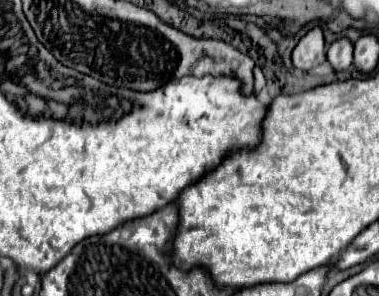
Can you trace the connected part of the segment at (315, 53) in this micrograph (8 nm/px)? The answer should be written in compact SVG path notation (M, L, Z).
M312 29L308 31L296 49L292 51L292 65L294 69L300 71L310 71L312 67L320 65L326 61L326 49L324 49L324 35L322 29Z

